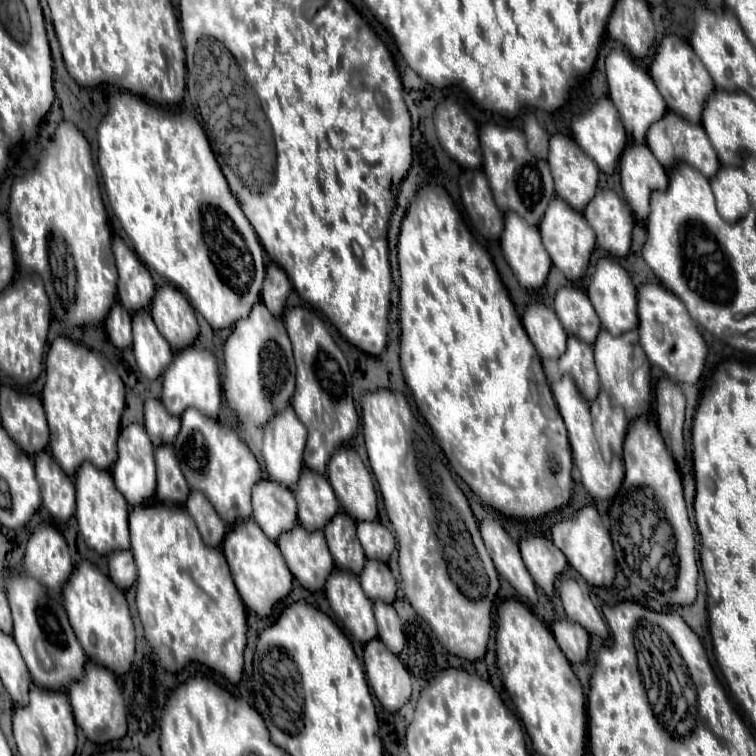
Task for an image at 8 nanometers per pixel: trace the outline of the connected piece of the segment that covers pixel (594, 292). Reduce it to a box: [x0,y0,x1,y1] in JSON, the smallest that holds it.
[587,257,639,335]

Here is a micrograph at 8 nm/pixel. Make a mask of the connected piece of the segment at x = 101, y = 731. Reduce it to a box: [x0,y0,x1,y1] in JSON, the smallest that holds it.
[67,659,127,743]

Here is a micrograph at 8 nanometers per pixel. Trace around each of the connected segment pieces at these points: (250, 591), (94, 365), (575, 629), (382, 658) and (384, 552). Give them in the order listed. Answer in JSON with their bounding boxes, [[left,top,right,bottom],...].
[[223,519,293,617],[41,335,125,477],[551,619,589,665],[363,641,411,711],[357,521,395,561]]

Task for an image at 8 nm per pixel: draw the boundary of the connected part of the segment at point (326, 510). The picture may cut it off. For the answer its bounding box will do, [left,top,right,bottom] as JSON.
[295,467,339,531]

